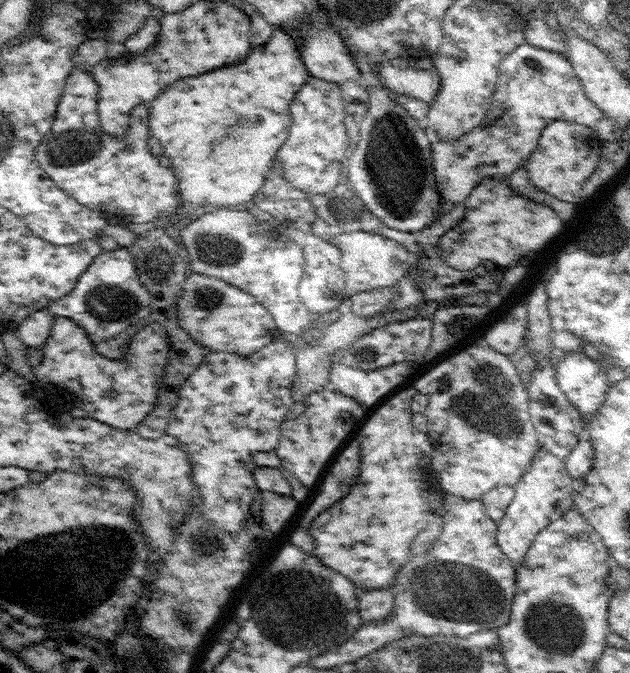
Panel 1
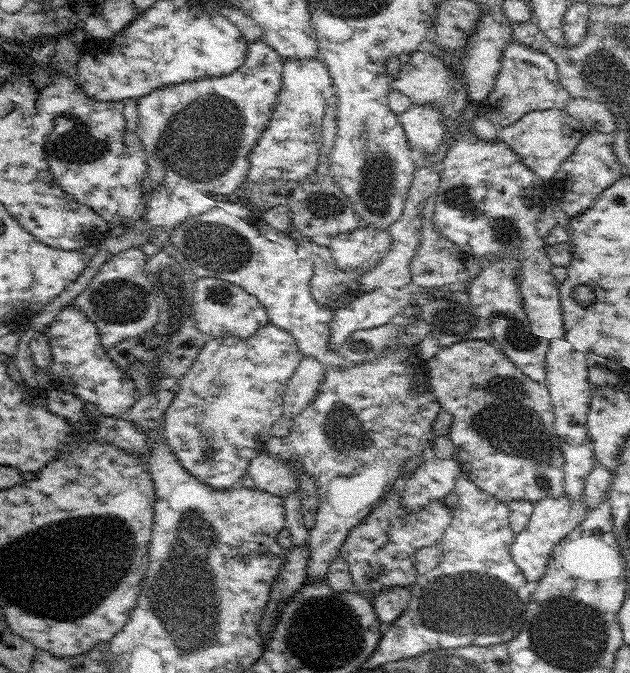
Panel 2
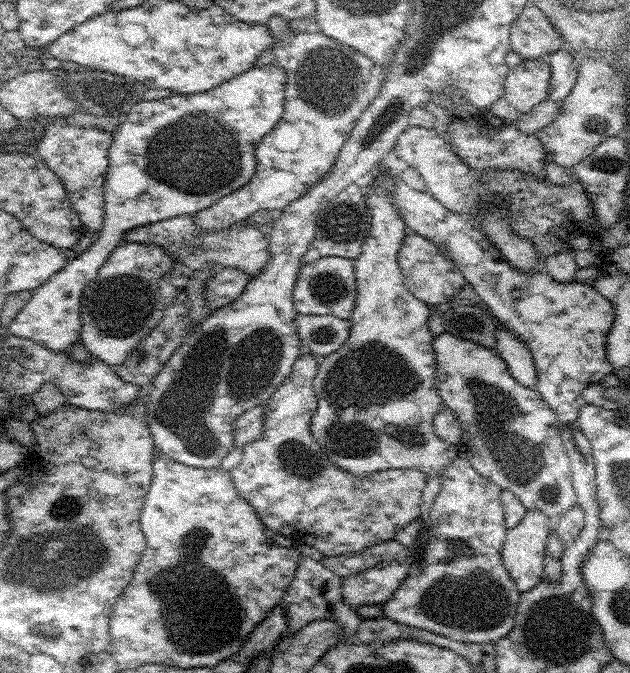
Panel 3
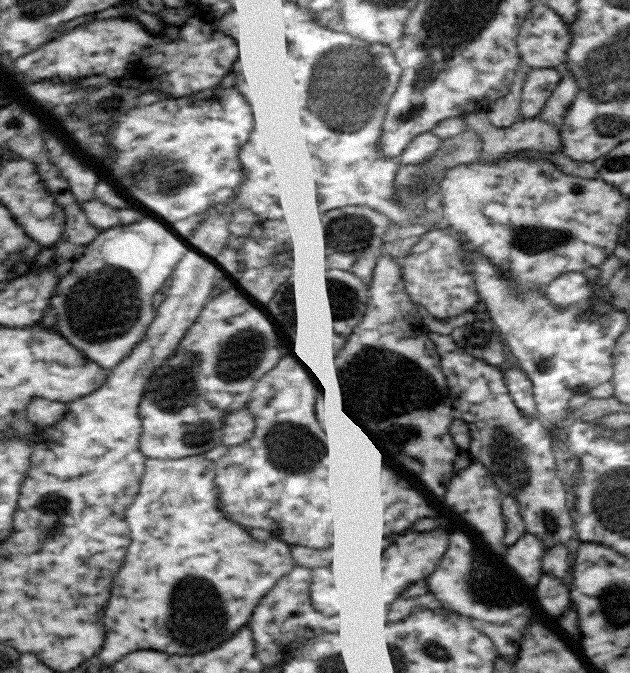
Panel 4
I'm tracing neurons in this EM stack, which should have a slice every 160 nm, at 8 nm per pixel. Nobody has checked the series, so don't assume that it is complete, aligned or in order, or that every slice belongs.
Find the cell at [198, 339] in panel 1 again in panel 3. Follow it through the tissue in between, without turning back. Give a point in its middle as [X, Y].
[223, 288]

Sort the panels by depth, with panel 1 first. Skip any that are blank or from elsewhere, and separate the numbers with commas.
1, 2, 3, 4

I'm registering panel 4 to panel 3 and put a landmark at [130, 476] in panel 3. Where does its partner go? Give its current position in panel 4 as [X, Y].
[120, 469]

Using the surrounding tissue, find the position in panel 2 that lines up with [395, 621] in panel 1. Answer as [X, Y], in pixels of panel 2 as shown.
[417, 635]

